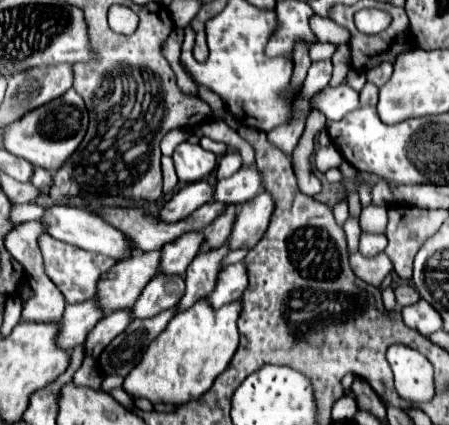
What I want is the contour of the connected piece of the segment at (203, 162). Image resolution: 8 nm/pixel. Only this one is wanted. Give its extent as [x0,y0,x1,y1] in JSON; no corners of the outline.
[172,142,218,184]

